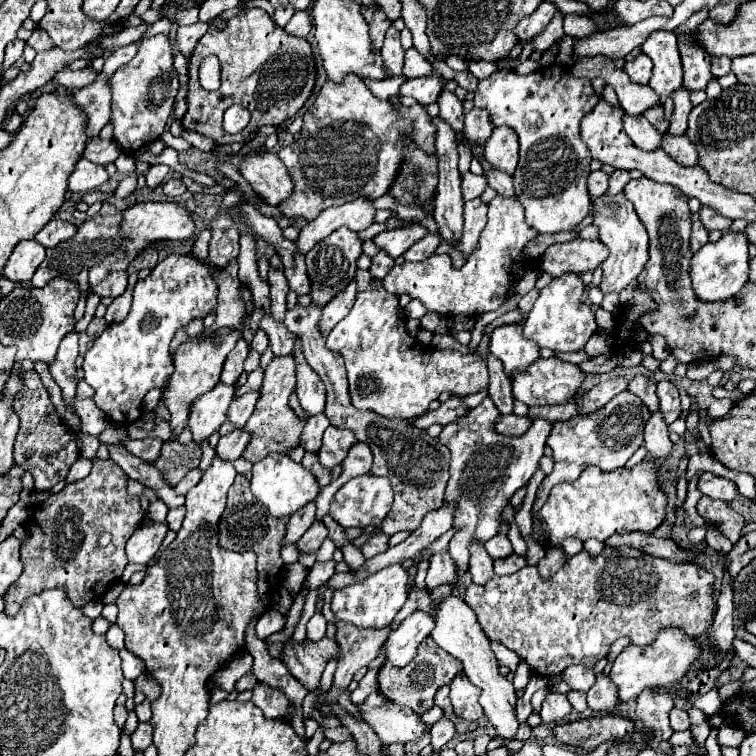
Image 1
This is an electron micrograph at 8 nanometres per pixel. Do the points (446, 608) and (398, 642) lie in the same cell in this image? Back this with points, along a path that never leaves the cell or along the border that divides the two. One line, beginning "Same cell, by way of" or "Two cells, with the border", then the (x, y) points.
Two cells, with the border (393, 629), (396, 629), (414, 612), (422, 611), (426, 614), (431, 614), (434, 619), (435, 626), (430, 637)

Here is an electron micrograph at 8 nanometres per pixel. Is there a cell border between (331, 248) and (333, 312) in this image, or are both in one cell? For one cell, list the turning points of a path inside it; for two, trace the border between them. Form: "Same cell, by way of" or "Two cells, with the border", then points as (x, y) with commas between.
Two cells, with the border (323, 307), (334, 296), (344, 291), (348, 284), (355, 281)

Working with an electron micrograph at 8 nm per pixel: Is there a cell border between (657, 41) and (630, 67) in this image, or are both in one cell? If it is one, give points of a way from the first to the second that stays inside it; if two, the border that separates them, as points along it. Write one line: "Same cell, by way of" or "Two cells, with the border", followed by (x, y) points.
Two cells, with the border (642, 53), (644, 53), (646, 56), (649, 56), (649, 59), (653, 62), (653, 74), (650, 78), (649, 85)

